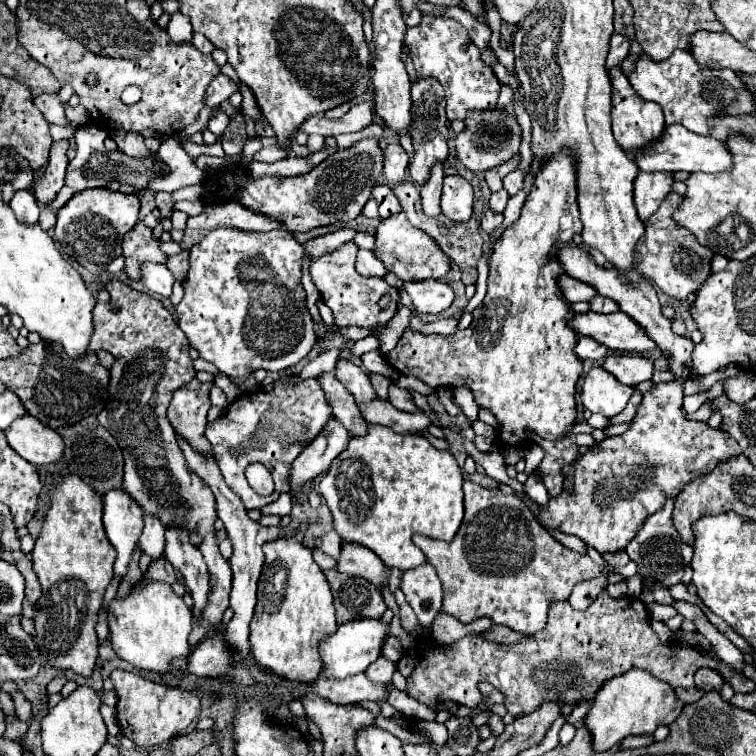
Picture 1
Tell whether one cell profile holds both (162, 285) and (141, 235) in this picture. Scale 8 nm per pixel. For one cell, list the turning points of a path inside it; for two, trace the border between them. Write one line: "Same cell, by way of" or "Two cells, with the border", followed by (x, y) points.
Two cells, with the border (141, 280), (141, 269), (144, 264), (160, 263), (166, 265)

